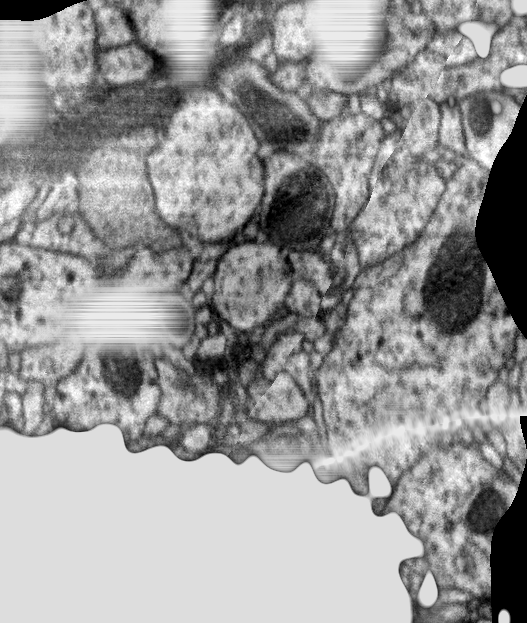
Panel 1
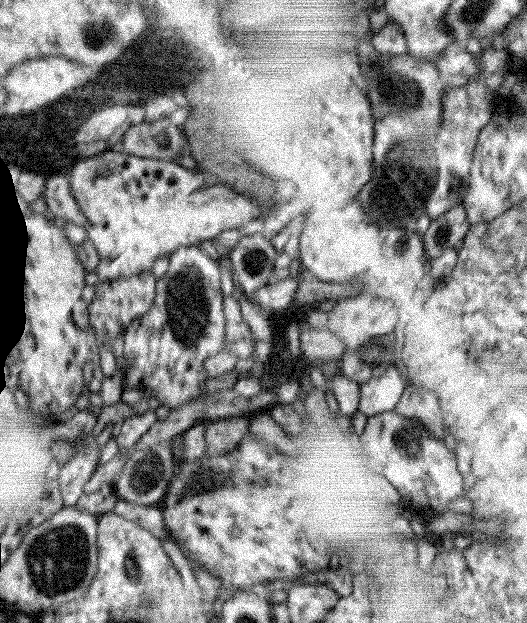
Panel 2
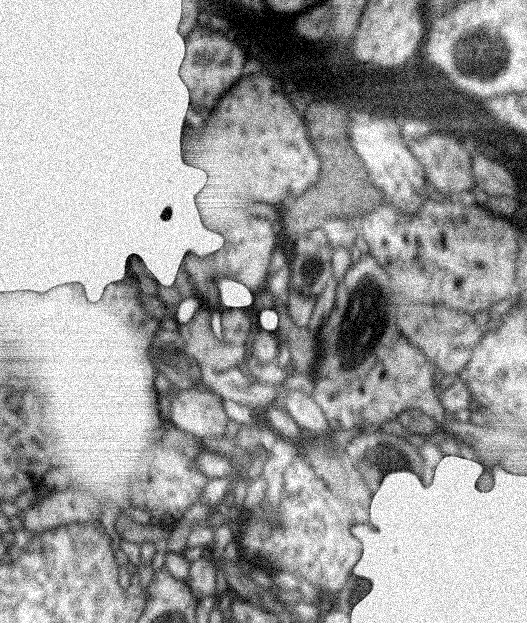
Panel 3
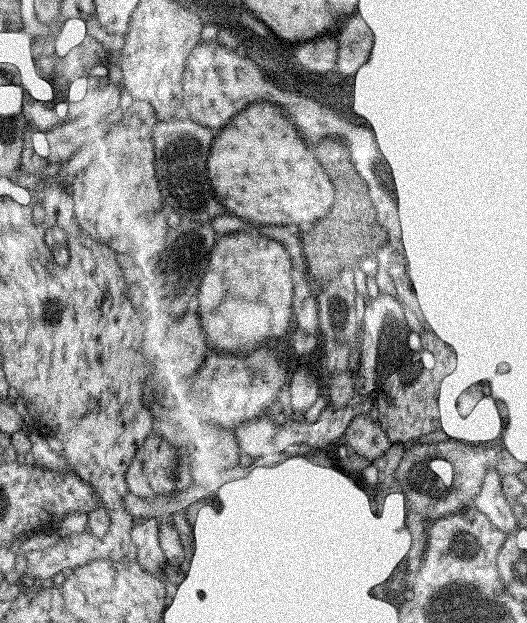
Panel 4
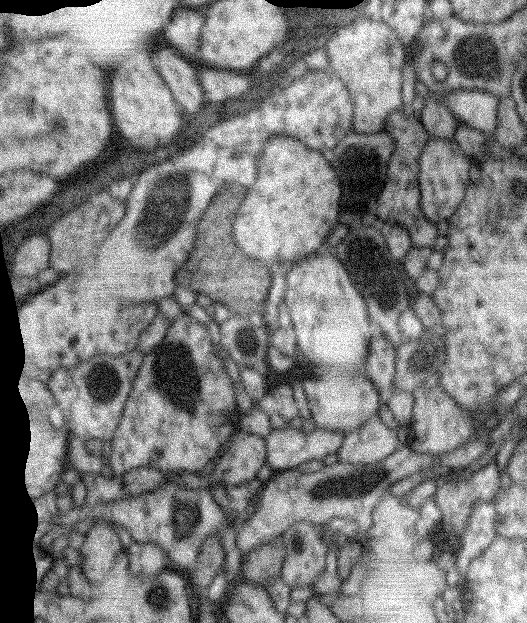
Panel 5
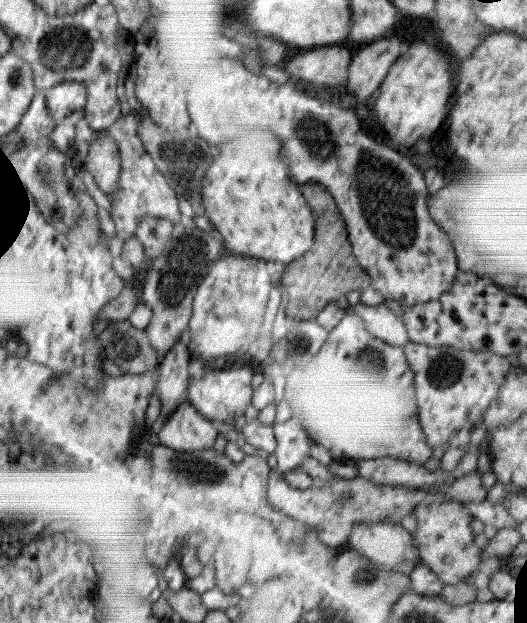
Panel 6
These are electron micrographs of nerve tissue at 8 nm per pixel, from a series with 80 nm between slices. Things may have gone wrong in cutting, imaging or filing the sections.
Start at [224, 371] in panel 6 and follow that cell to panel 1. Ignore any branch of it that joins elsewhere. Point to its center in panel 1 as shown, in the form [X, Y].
[274, 399]

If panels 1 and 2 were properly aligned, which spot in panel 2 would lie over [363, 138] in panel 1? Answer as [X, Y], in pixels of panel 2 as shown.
[471, 106]

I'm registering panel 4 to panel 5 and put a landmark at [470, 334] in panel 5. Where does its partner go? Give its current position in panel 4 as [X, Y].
[106, 388]

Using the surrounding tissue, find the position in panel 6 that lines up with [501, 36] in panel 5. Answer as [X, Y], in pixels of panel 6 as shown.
[43, 28]

